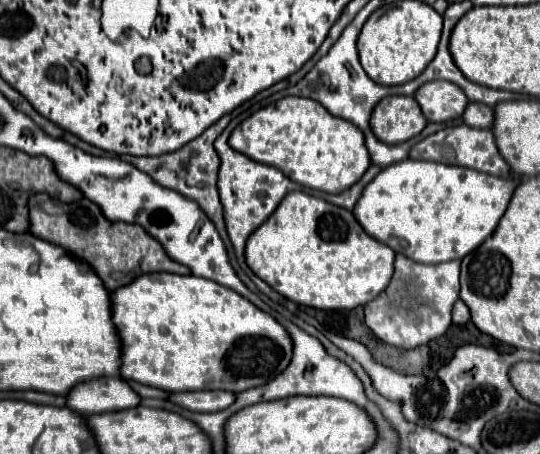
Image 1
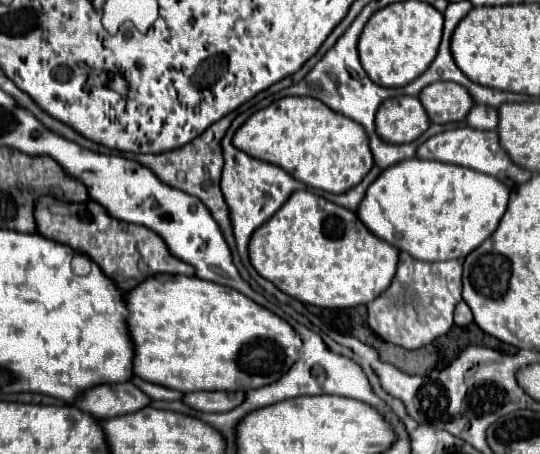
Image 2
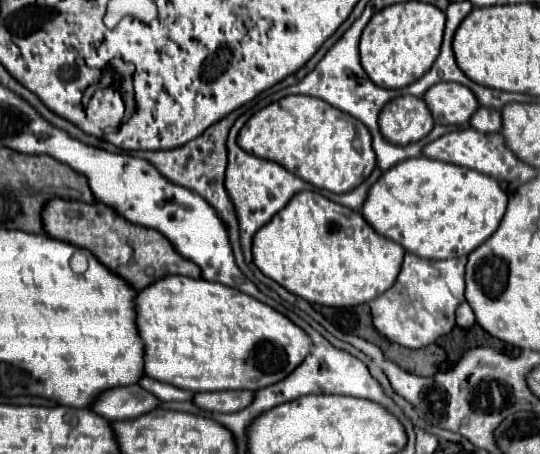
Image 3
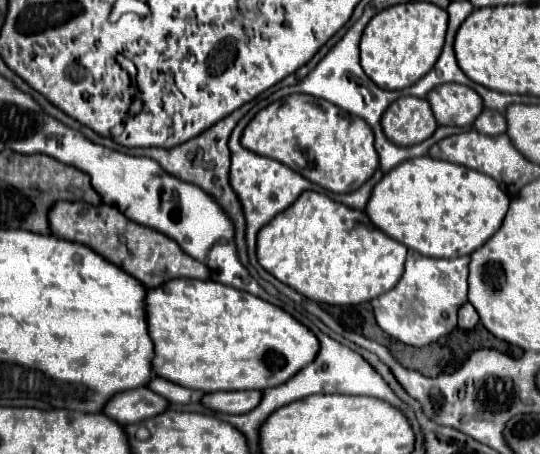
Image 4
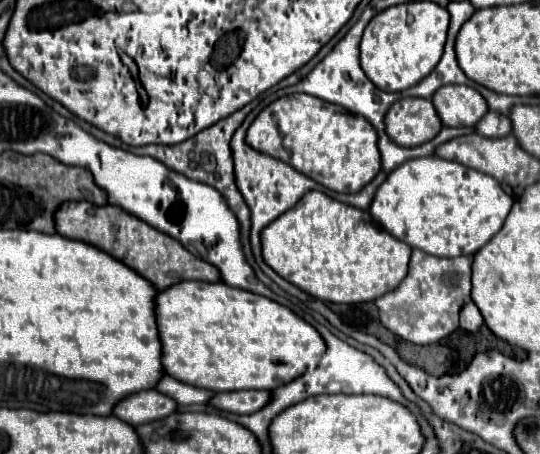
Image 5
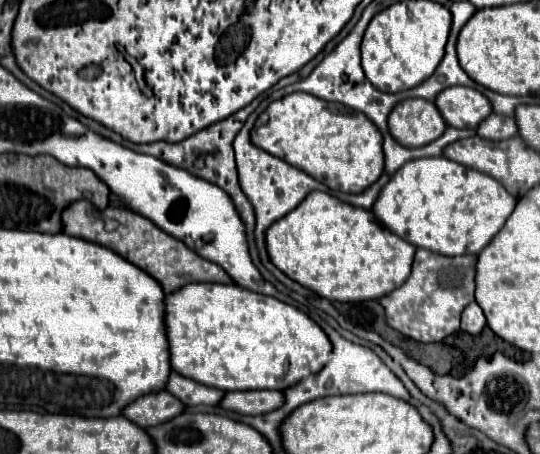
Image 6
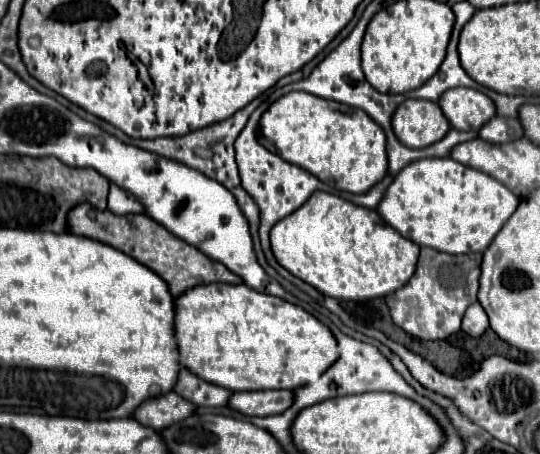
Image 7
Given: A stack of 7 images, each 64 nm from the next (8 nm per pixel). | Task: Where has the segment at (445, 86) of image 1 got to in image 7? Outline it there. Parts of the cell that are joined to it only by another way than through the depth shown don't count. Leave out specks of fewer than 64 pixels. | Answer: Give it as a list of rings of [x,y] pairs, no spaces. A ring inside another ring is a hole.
[[[450,88],[440,96],[438,106],[456,130],[480,130],[496,114],[494,102],[472,88]]]

